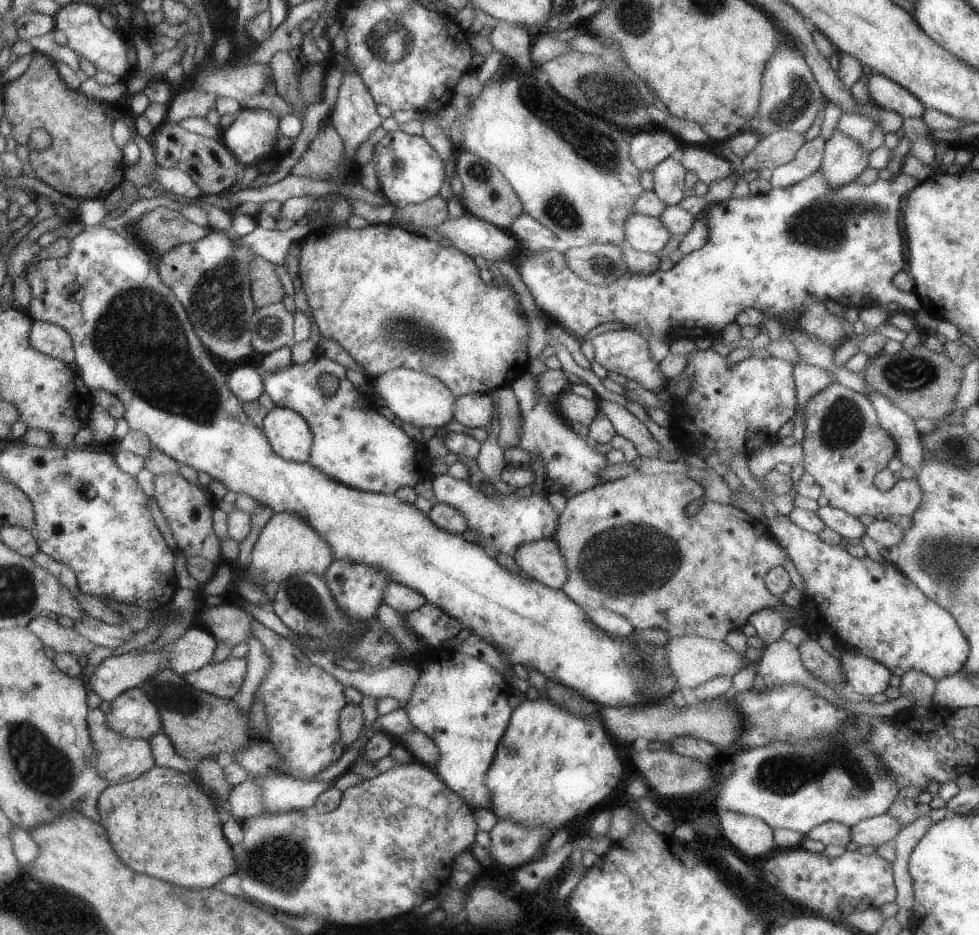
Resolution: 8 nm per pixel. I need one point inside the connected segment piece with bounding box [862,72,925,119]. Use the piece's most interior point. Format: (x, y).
(883, 92)

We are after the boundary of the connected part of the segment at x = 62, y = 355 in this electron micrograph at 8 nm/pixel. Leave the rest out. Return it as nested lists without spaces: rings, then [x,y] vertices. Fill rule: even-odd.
[[[32,321],[29,333],[31,346],[41,354],[71,363],[74,360],[72,340],[60,326],[41,321]]]

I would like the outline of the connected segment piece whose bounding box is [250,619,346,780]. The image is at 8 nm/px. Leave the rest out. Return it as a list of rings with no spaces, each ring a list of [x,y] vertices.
[[[253,619],[250,624],[252,636],[260,640],[273,665],[259,684],[253,697],[259,697],[265,705],[264,713],[269,730],[267,740],[282,756],[282,761],[290,768],[289,776],[295,779],[312,780],[326,766],[335,762],[345,750],[337,730],[339,710],[346,705],[344,686],[326,670],[313,665],[299,648],[280,635]]]

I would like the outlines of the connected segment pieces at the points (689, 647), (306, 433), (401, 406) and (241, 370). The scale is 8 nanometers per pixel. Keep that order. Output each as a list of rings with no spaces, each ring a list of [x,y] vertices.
[[[681,635],[671,637],[663,646],[667,666],[675,677],[677,688],[696,687],[713,677],[729,675],[732,677],[742,668],[741,657],[724,641],[698,637],[697,635]]]
[[[276,406],[267,411],[260,429],[279,457],[294,463],[307,463],[310,459],[311,429],[298,412]]]
[[[399,367],[369,379],[375,392],[385,401],[384,406],[394,414],[395,421],[409,422],[419,429],[436,431],[452,418],[455,397],[453,393],[435,377],[421,371]]]
[[[239,366],[226,377],[227,388],[242,402],[254,401],[263,393],[262,371],[255,366]]]

